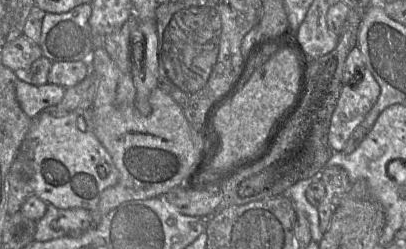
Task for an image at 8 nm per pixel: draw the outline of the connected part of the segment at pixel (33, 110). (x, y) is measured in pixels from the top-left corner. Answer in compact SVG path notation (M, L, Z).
M18 80L16 83L17 100L29 118L35 118L45 109L59 104L66 88L52 83L34 85Z

